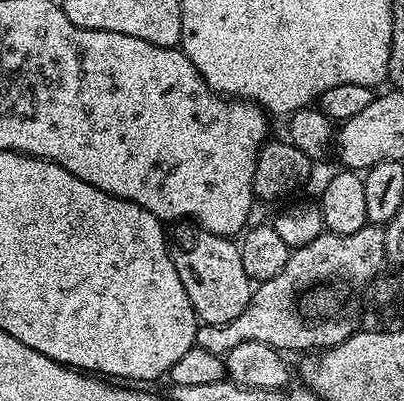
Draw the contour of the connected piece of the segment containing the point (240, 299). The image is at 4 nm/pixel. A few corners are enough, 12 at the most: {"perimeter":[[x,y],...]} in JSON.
{"perimeter":[[193,221],[168,235],[203,324],[240,317],[252,281],[239,244]]}

